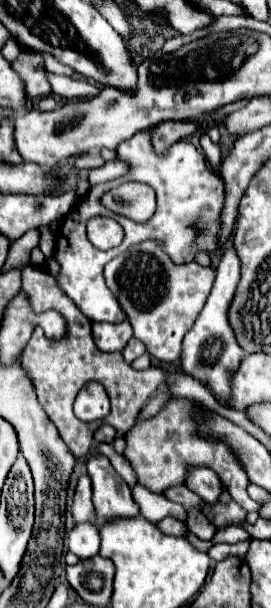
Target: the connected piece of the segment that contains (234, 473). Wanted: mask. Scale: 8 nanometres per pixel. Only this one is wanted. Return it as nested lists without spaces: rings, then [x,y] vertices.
[[[172,397],[164,405],[164,409],[160,409],[154,417],[138,421],[134,425],[134,429],[126,433],[124,455],[128,457],[130,465],[134,467],[136,475],[138,475],[138,483],[148,487],[154,493],[162,493],[168,487],[184,485],[186,475],[192,467],[208,467],[208,469],[216,471],[216,475],[228,489],[230,497],[240,507],[244,507],[246,511],[254,511],[254,501],[246,493],[246,487],[250,483],[248,483],[246,471],[244,471],[238,455],[234,455],[234,451],[226,443],[210,441],[206,435],[200,433],[200,421],[202,421],[204,411],[208,411],[208,407],[204,407],[202,403],[198,403],[194,399]]]

